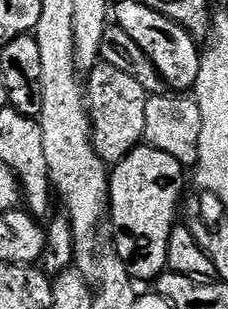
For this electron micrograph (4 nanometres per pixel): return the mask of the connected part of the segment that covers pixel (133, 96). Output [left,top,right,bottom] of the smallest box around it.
[85,64,149,164]

